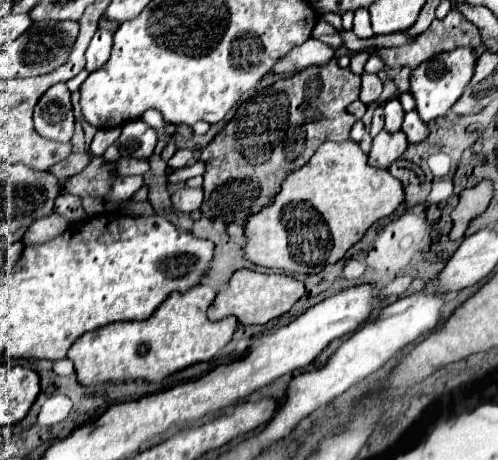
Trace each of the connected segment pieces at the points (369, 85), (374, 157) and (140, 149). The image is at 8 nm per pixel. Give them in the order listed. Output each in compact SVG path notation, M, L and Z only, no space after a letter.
M363 73L361 79L363 79L363 83L361 83L361 95L359 95L359 99L365 105L371 105L371 103L375 103L379 99L381 89L383 89L383 81L377 75L369 75L369 73Z
M381 129L381 133L373 139L373 147L369 153L369 163L379 169L387 169L393 161L397 161L407 149L407 135L403 131L389 133Z
M131 121L123 125L121 135L117 139L121 157L151 157L155 145L157 145L157 133L143 121Z

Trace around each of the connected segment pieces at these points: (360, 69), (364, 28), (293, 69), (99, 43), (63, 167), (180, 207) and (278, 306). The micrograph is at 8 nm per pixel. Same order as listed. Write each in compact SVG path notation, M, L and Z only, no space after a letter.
M361 51L361 53L355 53L353 57L351 57L351 71L355 73L355 75L361 75L364 72L364 67L367 62L367 57L369 57L371 53L369 51Z
M359 9L355 11L355 23L353 23L353 31L357 37L367 39L373 37L373 29L371 29L371 19L369 19L369 11L367 9Z
M307 39L303 45L299 47L293 47L285 57L281 57L271 73L277 73L277 75L293 75L309 65L323 65L323 63L329 63L331 57L333 57L333 49L327 47L323 41L319 39Z
M97 29L95 37L91 39L91 45L85 53L87 57L87 71L95 71L99 67L103 67L111 55L111 47L113 47L113 31L109 29Z
M73 153L73 155L69 155L67 159L55 163L49 171L51 171L59 181L65 181L65 179L77 175L79 171L83 171L83 167L87 167L87 163L89 163L89 155L87 155L87 153Z
M183 187L183 189L177 189L173 195L171 195L171 203L177 211L183 211L183 213L191 213L195 209L199 209L203 201L203 191L201 189L191 189L191 187Z
M239 269L229 279L227 287L219 291L207 311L211 321L219 321L227 315L235 315L243 325L263 325L271 319L287 313L305 293L305 287L301 281L281 275L281 273L257 273L251 269Z

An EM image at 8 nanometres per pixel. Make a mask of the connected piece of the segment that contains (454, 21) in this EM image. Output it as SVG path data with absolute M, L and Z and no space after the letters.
M451 9L443 21L435 19L425 33L417 35L415 41L411 41L411 43L407 43L407 45L401 45L401 47L379 49L379 55L383 57L383 61L387 63L387 67L409 67L409 69L415 69L419 63L427 61L429 57L433 57L433 55L437 55L437 53L451 51L451 49L457 49L457 47L475 49L475 47L479 47L479 45L481 45L479 29L477 29L473 23L469 23L459 11Z

